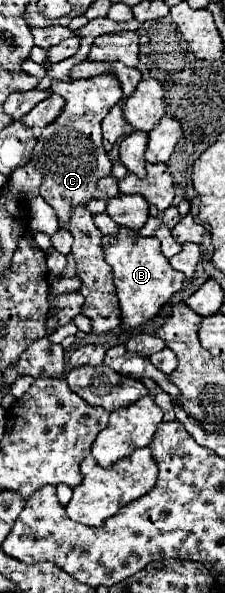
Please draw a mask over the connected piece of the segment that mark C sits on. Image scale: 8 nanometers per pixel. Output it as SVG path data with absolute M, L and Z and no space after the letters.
M102 73L92 79L74 79L74 81L52 81L50 89L64 97L64 107L56 121L46 125L42 129L42 135L38 137L30 161L40 169L42 173L42 185L40 185L40 197L56 211L58 215L58 231L50 237L52 245L58 253L68 255L72 249L72 233L68 229L70 215L74 207L88 205L92 199L92 193L96 191L96 183L110 175L112 163L104 151L102 145L102 131L100 123L124 95L118 85L118 79Z

